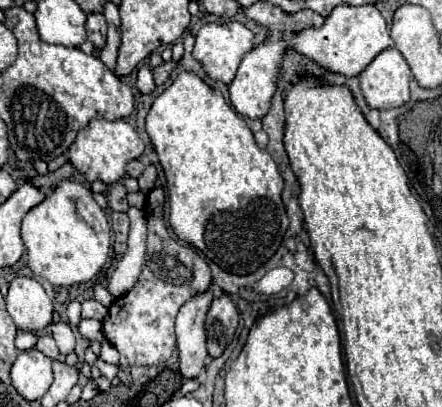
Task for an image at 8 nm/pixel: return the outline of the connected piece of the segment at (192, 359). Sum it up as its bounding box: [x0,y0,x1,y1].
[175,290,211,378]

